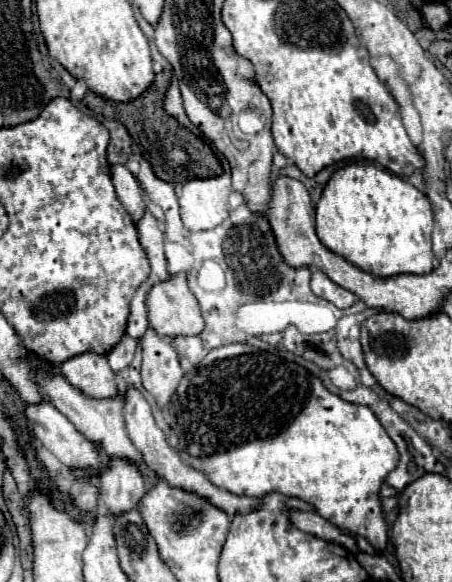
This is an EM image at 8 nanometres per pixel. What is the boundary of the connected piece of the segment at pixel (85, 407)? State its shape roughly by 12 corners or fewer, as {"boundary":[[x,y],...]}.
{"boundary":[[36,372],[42,394],[108,456],[132,460],[156,484],[124,428],[124,390],[94,400],[64,376]]}

